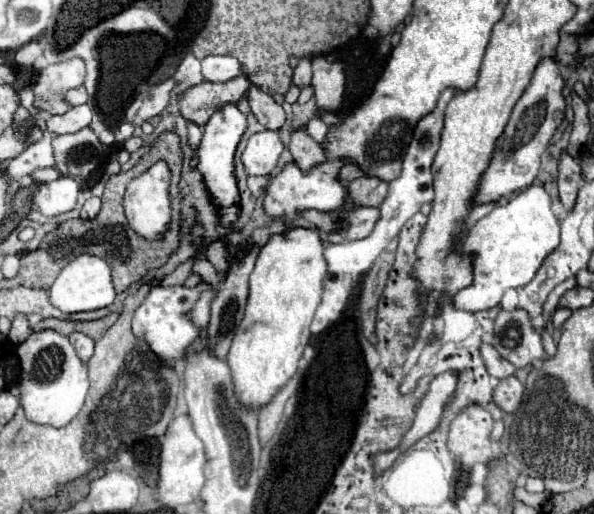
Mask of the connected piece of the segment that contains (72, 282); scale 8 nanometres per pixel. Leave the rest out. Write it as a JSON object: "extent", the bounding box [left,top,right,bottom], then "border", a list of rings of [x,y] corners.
{"extent":[48,254,116,314],"border":[[[82,254],[82,256],[74,258],[70,264],[66,264],[62,268],[62,272],[58,274],[56,282],[48,290],[50,304],[54,308],[60,308],[66,314],[98,310],[98,308],[110,306],[114,302],[114,298],[116,298],[116,292],[114,292],[112,278],[110,278],[110,266],[102,258],[90,256],[90,254]]]}

